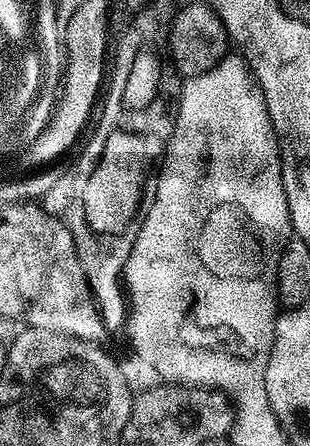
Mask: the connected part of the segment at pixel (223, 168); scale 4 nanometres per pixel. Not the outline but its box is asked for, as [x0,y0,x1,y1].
[125,55,292,405]

